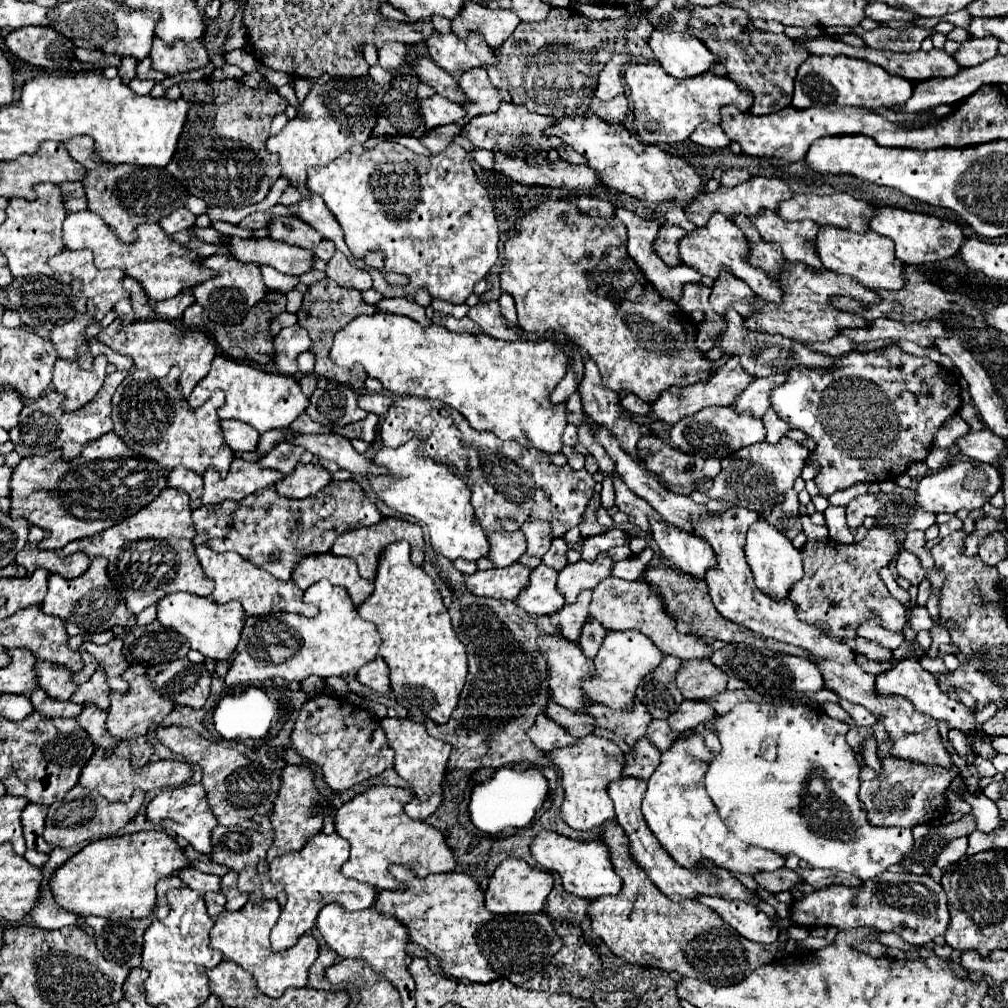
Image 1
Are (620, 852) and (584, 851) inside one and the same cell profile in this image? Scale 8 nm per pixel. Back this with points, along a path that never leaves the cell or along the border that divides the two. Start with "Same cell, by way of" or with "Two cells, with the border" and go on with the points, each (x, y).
Two cells, with the border (590, 901), (606, 895), (616, 896), (621, 891), (623, 885), (623, 879), (615, 872), (613, 861), (611, 860), (611, 851), (602, 840)

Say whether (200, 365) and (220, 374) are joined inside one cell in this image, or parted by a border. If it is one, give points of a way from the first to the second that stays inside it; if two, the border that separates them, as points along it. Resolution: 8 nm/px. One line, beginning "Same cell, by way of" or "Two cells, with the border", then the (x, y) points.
Two cells, with the border (187, 399), (191, 395), (191, 392), (195, 389), (195, 386), (207, 374), (209, 374), (209, 372), (211, 371), (213, 360), (220, 353)

